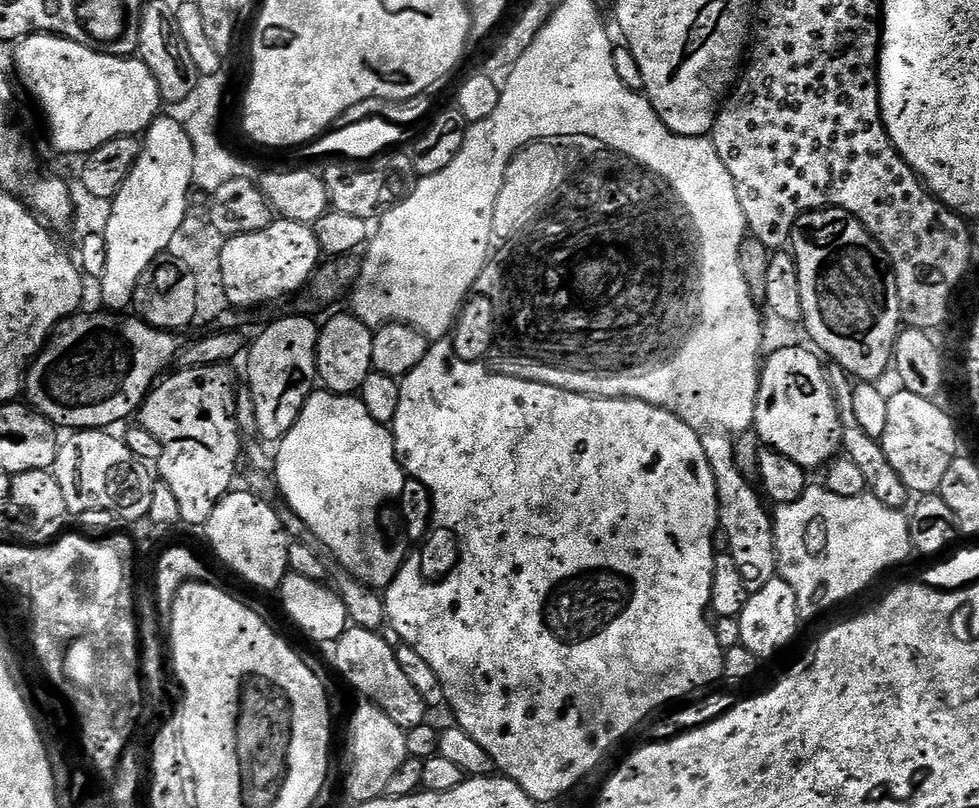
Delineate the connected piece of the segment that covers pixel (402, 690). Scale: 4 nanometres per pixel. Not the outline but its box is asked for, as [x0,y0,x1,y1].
[332,626,430,730]

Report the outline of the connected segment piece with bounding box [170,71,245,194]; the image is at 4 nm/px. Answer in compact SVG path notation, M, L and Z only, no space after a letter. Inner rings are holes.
M223 71L218 74L199 77L194 90L190 90L190 94L186 94L186 98L182 98L182 102L173 104L170 108L172 119L178 122L178 126L182 126L182 130L186 130L186 134L190 134L192 145L194 146L194 174L192 175L192 183L197 189L201 188L205 194L214 193L218 190L218 186L226 186L226 182L234 182L245 175L243 162L219 140L220 107L224 104L225 78L226 76Z

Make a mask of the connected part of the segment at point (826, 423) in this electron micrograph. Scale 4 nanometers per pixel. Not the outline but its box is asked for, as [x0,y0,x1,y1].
[754,348,842,470]

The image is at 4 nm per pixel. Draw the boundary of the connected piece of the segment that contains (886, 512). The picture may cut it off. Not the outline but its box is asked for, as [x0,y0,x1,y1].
[775,486,914,618]

